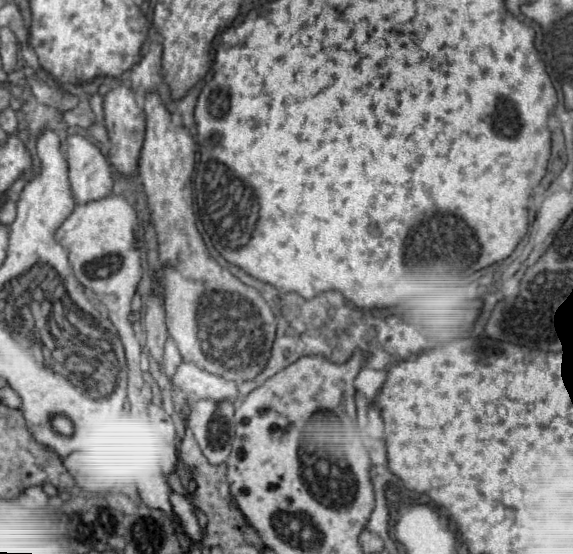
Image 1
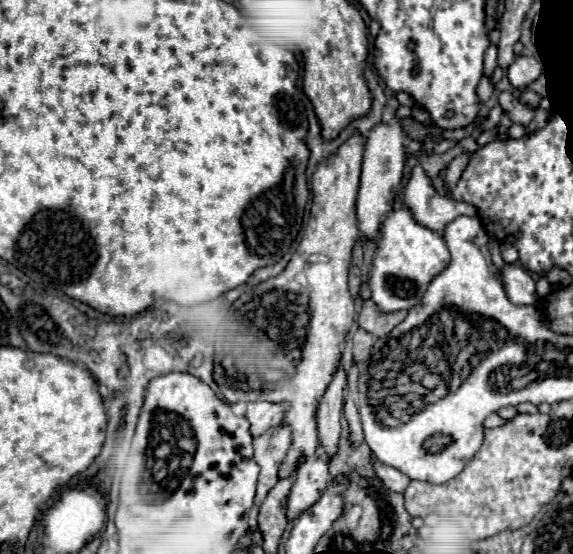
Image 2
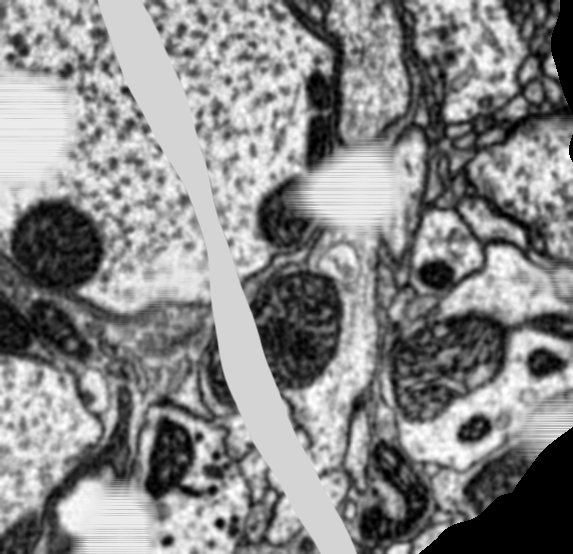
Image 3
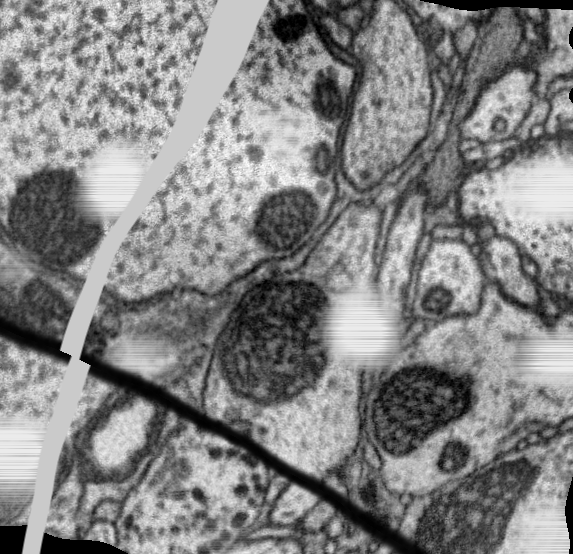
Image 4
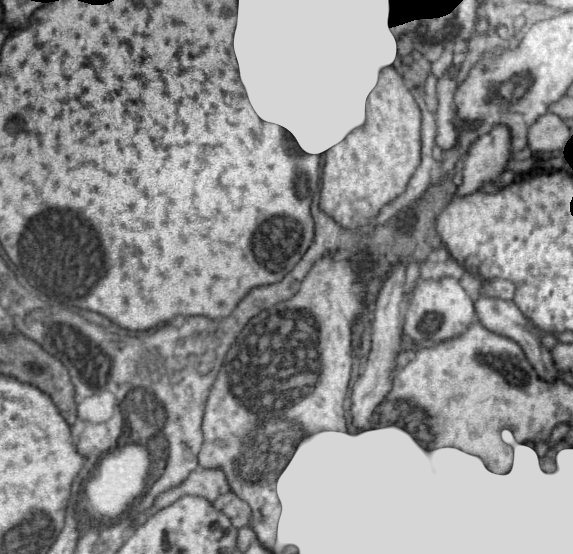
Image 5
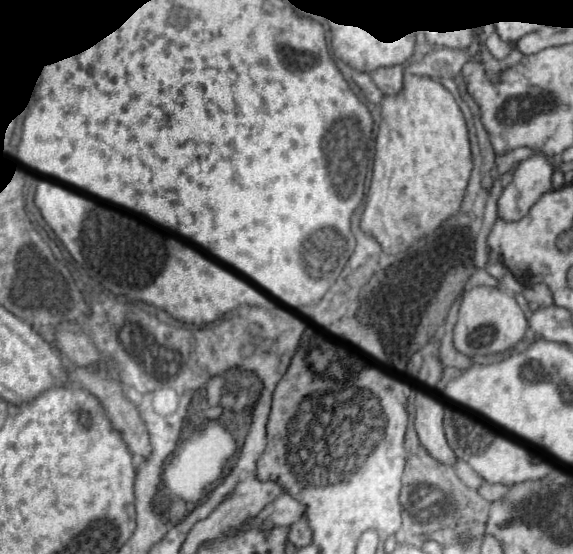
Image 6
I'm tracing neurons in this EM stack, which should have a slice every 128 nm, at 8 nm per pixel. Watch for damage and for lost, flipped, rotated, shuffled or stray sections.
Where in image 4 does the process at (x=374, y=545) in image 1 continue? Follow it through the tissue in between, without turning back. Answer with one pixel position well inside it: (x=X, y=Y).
(x=108, y=511)

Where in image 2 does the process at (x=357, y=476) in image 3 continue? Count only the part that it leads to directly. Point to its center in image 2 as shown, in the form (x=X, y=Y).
(x=328, y=417)

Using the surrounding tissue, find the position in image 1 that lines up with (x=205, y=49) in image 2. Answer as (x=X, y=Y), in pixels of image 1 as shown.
(x=307, y=40)

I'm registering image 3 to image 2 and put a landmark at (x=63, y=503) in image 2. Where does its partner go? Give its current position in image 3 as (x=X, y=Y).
(x=61, y=506)

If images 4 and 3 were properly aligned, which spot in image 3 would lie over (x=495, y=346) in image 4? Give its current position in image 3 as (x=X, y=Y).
(x=506, y=311)

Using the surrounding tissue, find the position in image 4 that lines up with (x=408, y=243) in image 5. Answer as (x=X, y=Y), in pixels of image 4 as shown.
(x=419, y=215)

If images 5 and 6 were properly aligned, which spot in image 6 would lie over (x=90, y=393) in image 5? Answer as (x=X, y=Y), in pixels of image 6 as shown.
(x=155, y=392)

